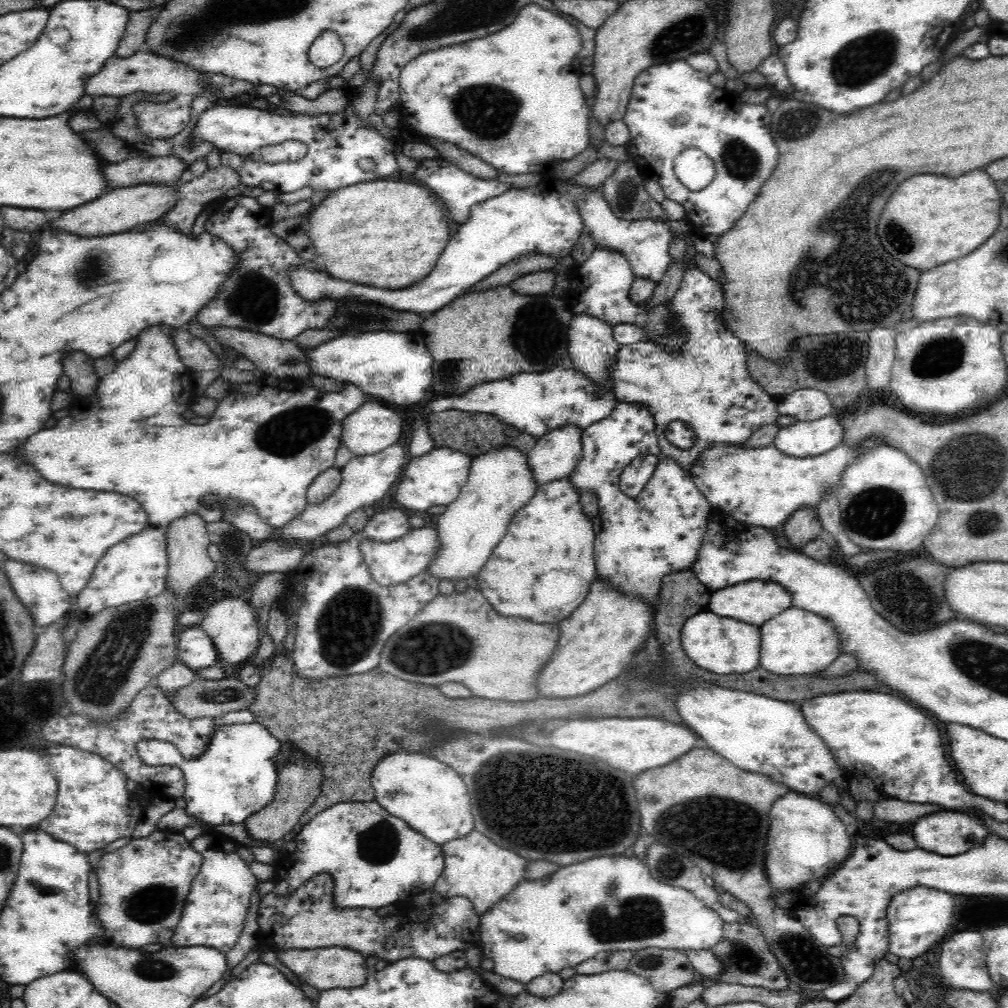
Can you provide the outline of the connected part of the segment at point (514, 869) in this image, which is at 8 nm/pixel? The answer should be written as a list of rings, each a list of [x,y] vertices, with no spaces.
[[[472,830],[468,836],[450,840],[442,846],[444,852],[444,870],[436,880],[434,892],[442,898],[452,896],[466,896],[472,904],[476,914],[482,918],[494,904],[498,904],[508,892],[512,892],[520,882],[524,882],[528,862],[518,856],[516,852],[504,850],[488,840],[484,834]]]

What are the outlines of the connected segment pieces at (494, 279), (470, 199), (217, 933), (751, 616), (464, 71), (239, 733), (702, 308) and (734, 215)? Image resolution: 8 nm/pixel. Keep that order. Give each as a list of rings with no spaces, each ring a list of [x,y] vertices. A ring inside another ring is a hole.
[[[520,256],[516,260],[512,260],[508,266],[496,270],[492,276],[488,276],[486,280],[480,280],[478,284],[474,284],[474,288],[468,290],[468,294],[474,292],[486,292],[486,290],[494,290],[500,286],[510,286],[514,280],[524,278],[524,276],[532,276],[538,272],[552,272],[552,268],[560,262],[560,258],[546,258],[546,256]]]
[[[436,158],[436,160],[424,160],[420,162],[420,168],[418,172],[414,172],[416,180],[422,182],[424,186],[432,188],[446,204],[446,208],[450,210],[452,218],[462,226],[468,218],[470,218],[470,210],[476,206],[476,204],[482,204],[484,200],[492,200],[492,198],[498,198],[502,196],[504,192],[508,192],[510,188],[498,180],[482,180],[482,178],[476,178],[476,176],[470,176],[466,172],[462,172],[460,168],[456,168],[454,164],[448,164],[444,158]]]
[[[206,832],[204,836],[194,838],[190,846],[204,856],[202,870],[190,888],[180,924],[176,926],[170,942],[174,944],[174,948],[210,946],[220,952],[230,952],[242,934],[252,892],[258,890],[260,880],[256,880],[256,876],[248,868],[248,862],[244,862],[236,854],[238,844],[234,840],[222,838],[216,832]]]
[[[748,580],[744,584],[736,584],[732,588],[724,588],[720,592],[714,592],[710,598],[710,604],[708,604],[708,610],[718,616],[756,624],[758,628],[762,626],[762,622],[768,622],[770,618],[778,616],[780,612],[784,612],[788,608],[792,608],[790,592],[786,592],[780,584],[764,582],[764,580]]]
[[[526,4],[508,28],[492,36],[424,52],[408,62],[400,72],[400,128],[412,136],[418,134],[418,140],[432,138],[454,144],[502,174],[542,174],[578,156],[590,144],[588,118],[592,112],[578,84],[580,74],[572,66],[580,50],[582,36],[576,24],[538,4]]]
[[[226,724],[216,728],[208,752],[194,760],[184,760],[172,746],[164,746],[156,740],[140,742],[140,760],[152,768],[170,762],[182,770],[186,792],[186,814],[200,818],[214,828],[220,824],[242,824],[256,812],[268,808],[276,800],[276,786],[280,782],[280,772],[276,770],[276,758],[282,752],[276,736],[272,736],[262,724]]]
[[[698,268],[684,272],[684,282],[670,302],[670,310],[676,326],[686,328],[688,342],[674,352],[666,352],[664,344],[654,342],[622,346],[608,380],[614,382],[618,402],[644,404],[650,410],[662,452],[688,472],[700,452],[712,444],[744,444],[758,428],[776,422],[780,414],[778,402],[764,394],[746,368],[746,344],[724,326],[724,294],[720,284],[712,282]],[[672,422],[690,424],[696,432],[692,448],[682,450],[668,440],[666,428]]]
[[[686,60],[646,68],[636,76],[624,124],[630,128],[630,142],[626,148],[644,178],[658,182],[666,198],[682,204],[686,220],[694,230],[720,236],[748,212],[748,206],[772,176],[780,154],[772,138],[772,114],[766,104],[744,104],[738,92],[716,88],[708,78],[708,74],[688,66]],[[690,148],[702,150],[712,158],[716,168],[710,186],[696,194],[674,174],[674,160],[680,152]]]

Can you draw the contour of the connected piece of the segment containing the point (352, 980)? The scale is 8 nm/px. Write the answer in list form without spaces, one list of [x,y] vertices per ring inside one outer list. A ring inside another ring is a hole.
[[[314,948],[314,950],[278,950],[278,960],[286,964],[300,982],[316,990],[332,990],[332,988],[354,988],[364,986],[368,974],[364,974],[364,958],[348,948]]]

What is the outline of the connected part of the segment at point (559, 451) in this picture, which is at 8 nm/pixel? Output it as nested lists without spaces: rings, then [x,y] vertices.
[[[564,426],[544,434],[528,454],[528,468],[538,484],[568,478],[582,460],[582,428]]]

